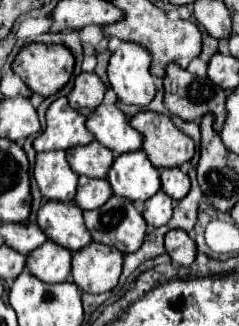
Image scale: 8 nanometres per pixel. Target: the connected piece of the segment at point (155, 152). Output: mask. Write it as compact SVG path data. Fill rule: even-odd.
M142 110L130 118L130 126L142 132L142 150L156 168L178 168L194 156L194 142L168 116Z

